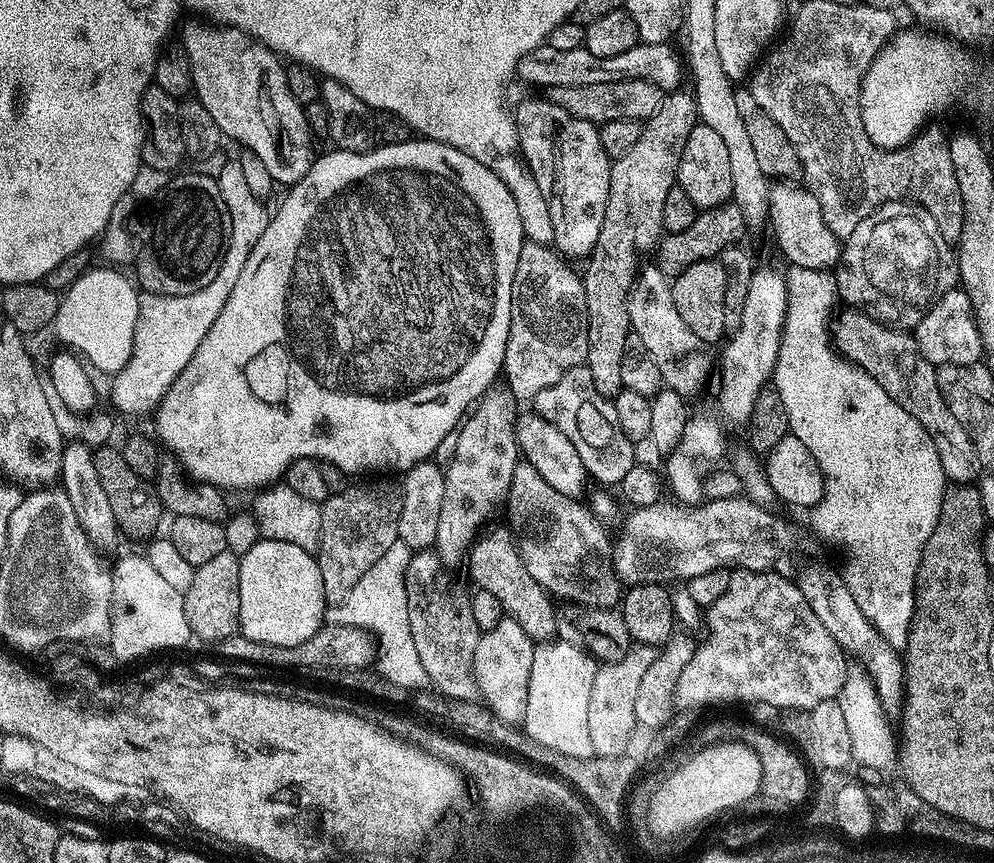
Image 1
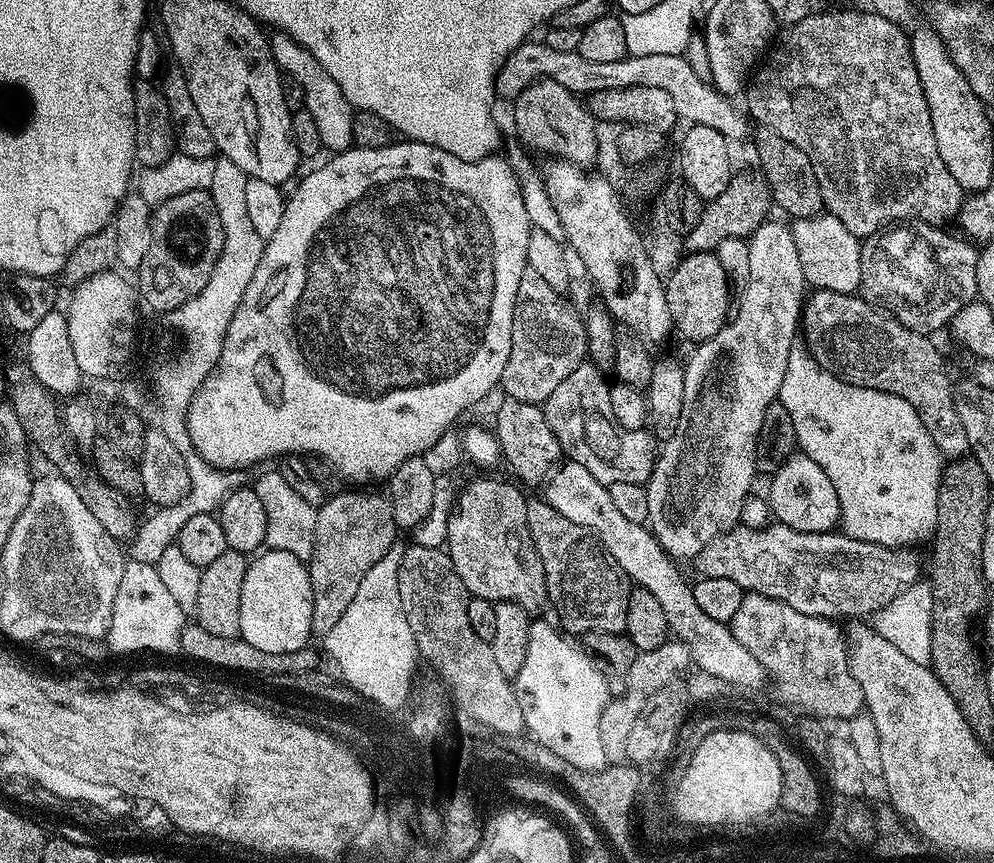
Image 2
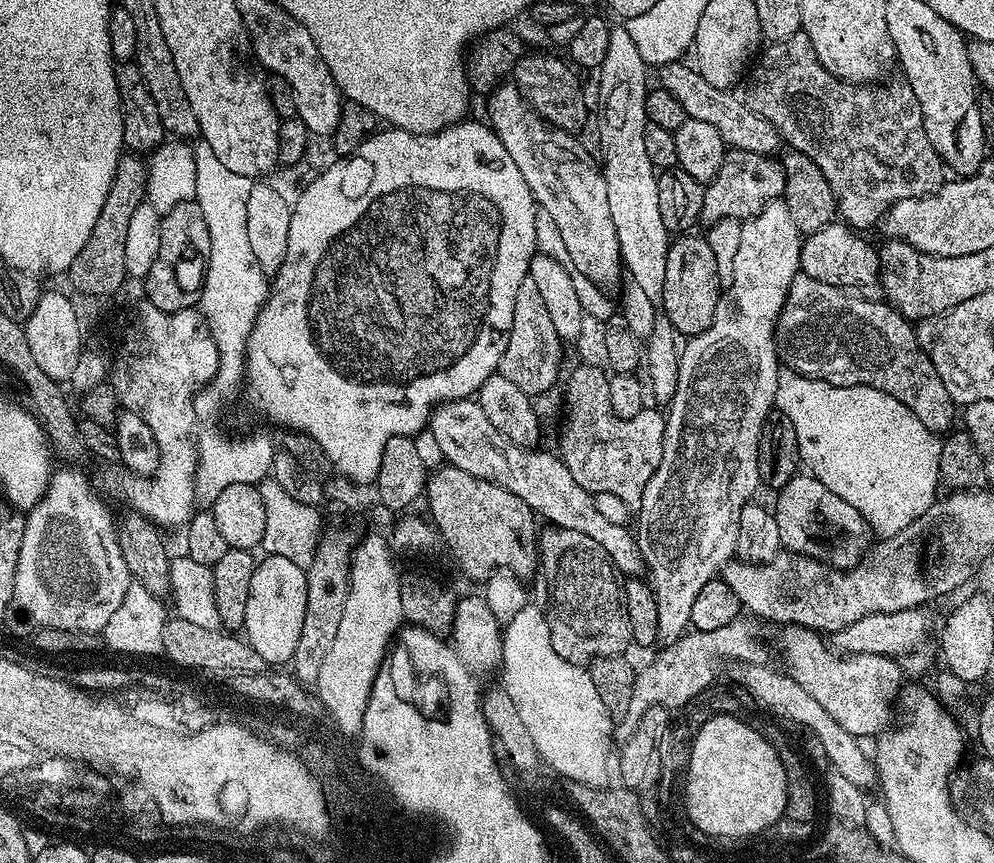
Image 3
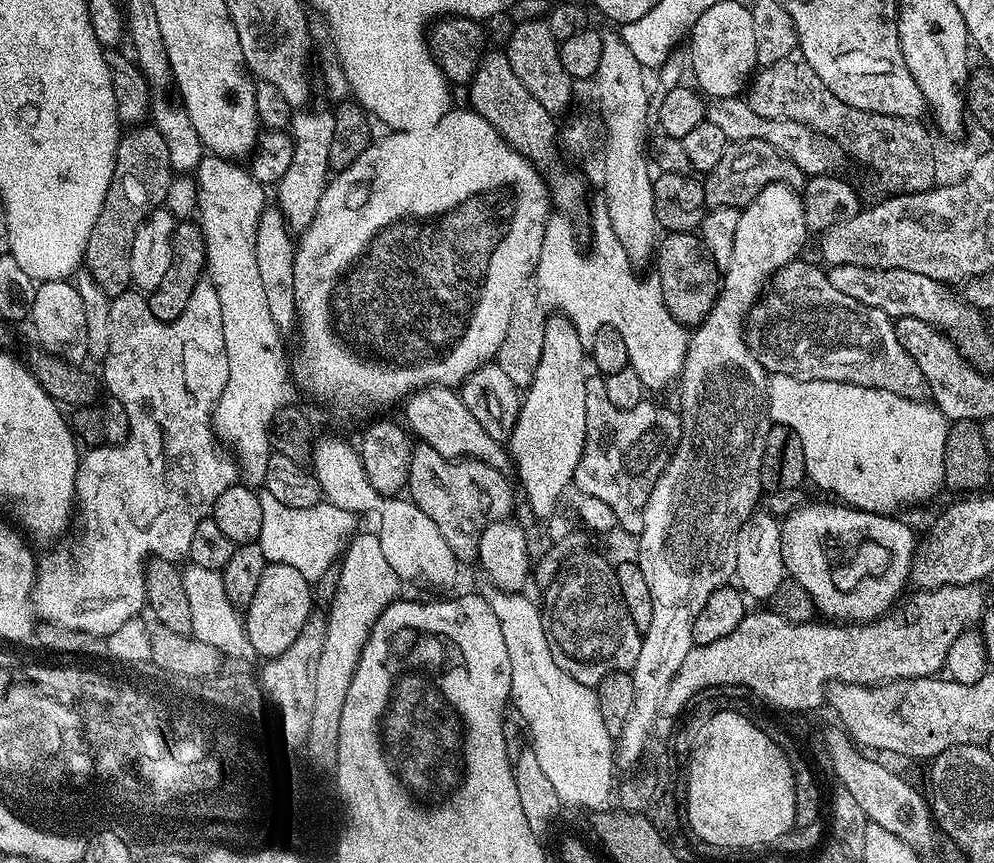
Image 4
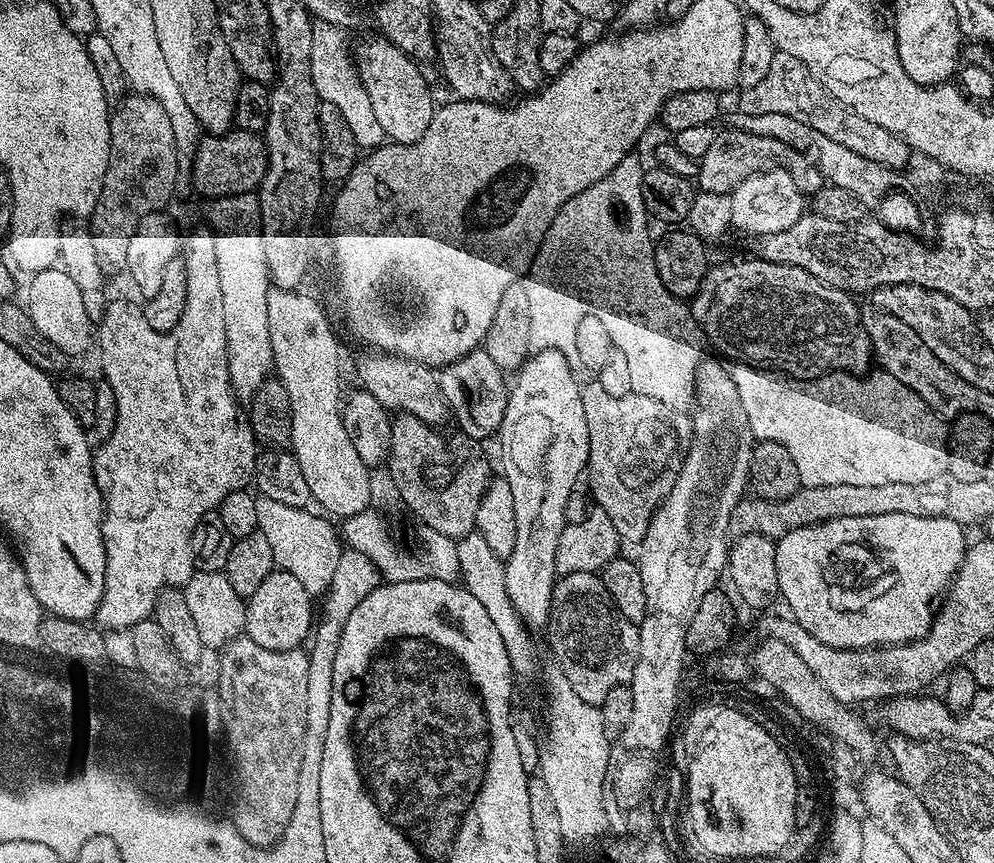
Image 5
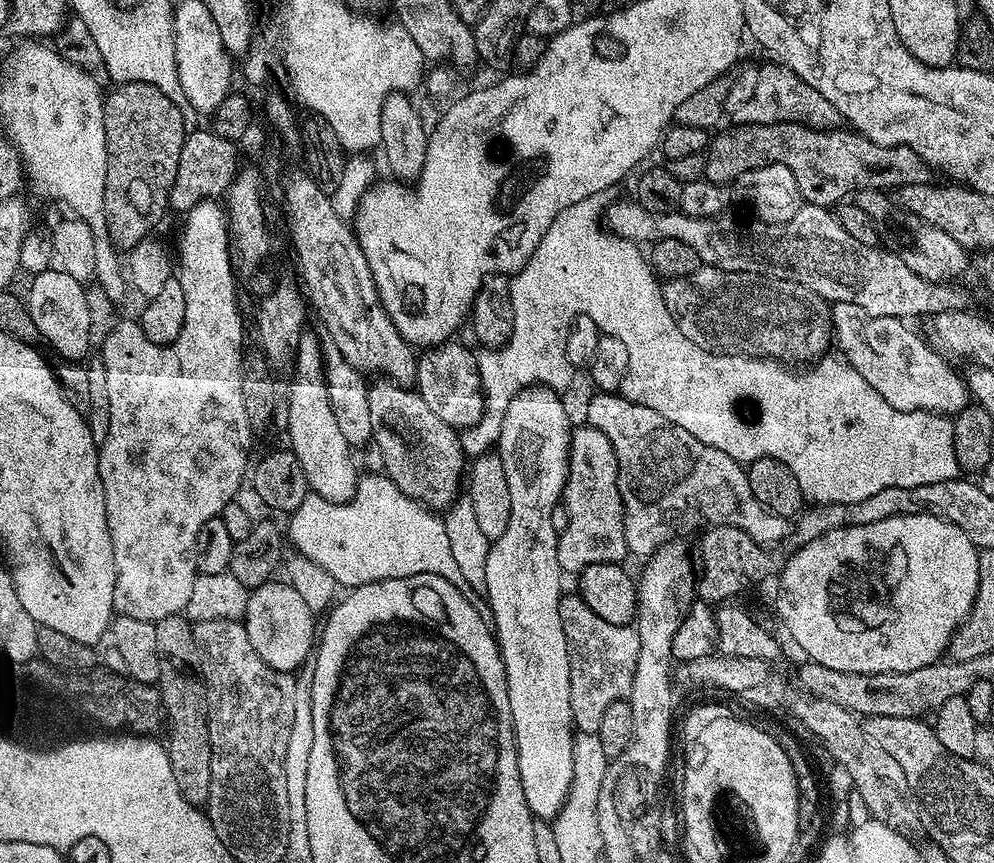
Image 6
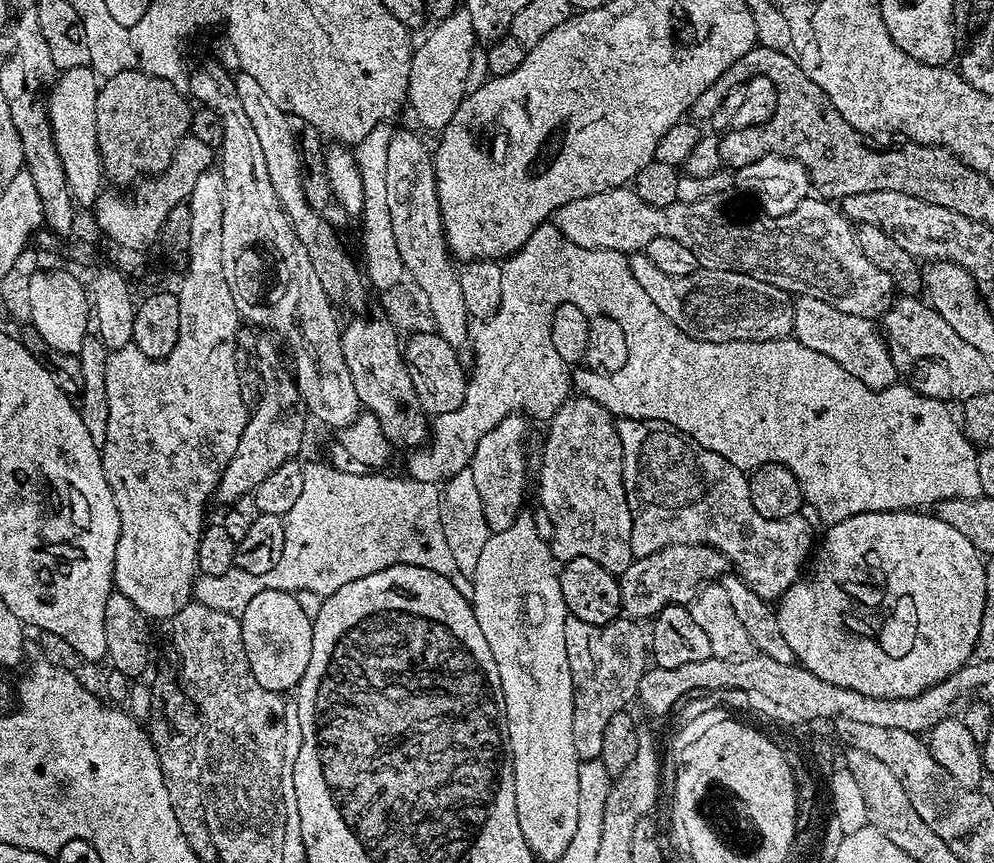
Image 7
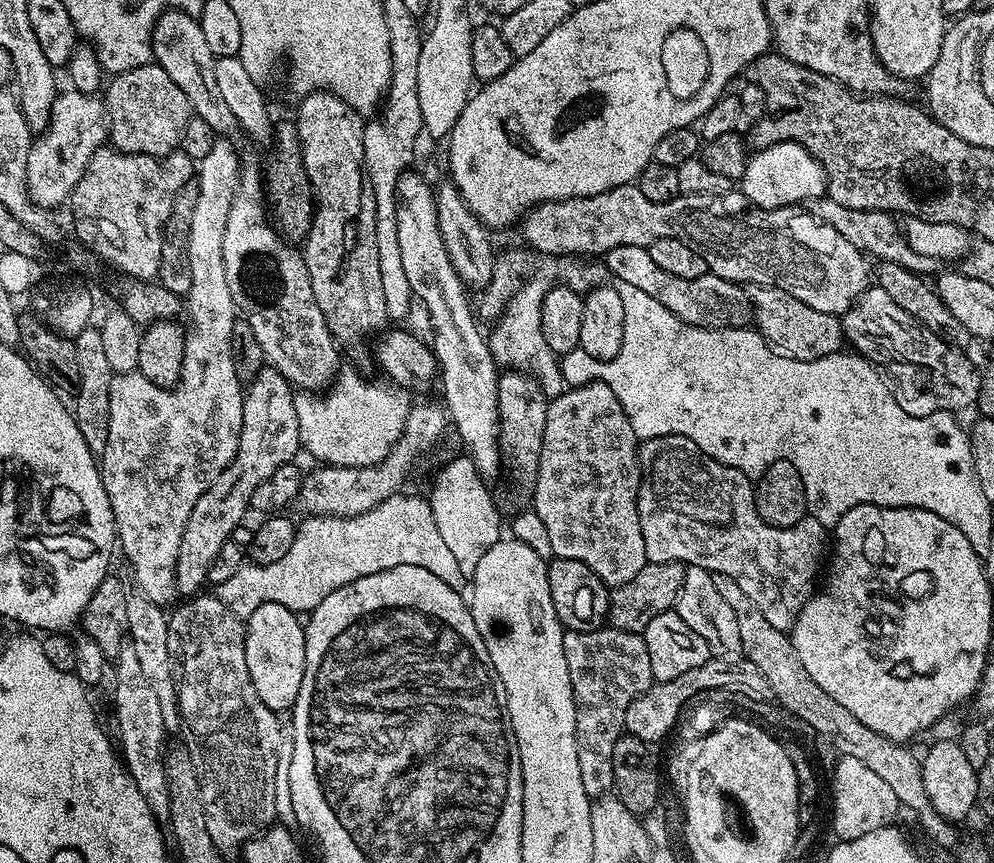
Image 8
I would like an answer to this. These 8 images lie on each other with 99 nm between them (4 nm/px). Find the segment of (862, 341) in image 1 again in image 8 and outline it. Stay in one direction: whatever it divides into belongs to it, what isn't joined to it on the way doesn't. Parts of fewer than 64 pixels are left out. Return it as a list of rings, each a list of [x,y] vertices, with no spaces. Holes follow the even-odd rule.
[[[614,246],[602,256],[603,267],[613,281],[635,286],[650,294],[657,302],[662,302],[670,314],[674,314],[682,322],[699,328],[739,328],[745,323],[746,296],[743,296],[741,285],[731,280],[723,280],[721,276],[711,274],[702,278],[678,278],[674,274],[666,274],[654,266],[648,249],[645,246]]]

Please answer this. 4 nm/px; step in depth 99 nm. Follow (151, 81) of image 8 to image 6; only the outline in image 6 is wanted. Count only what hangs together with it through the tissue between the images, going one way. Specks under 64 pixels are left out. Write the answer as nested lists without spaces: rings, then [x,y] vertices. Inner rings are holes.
[[[130,82],[113,87],[113,92],[107,93],[102,109],[104,125],[106,126],[106,178],[104,179],[104,211],[103,215],[109,224],[110,238],[113,240],[117,249],[131,250],[136,244],[143,240],[149,239],[152,228],[152,220],[160,220],[164,216],[164,211],[169,211],[170,190],[174,186],[174,178],[178,174],[178,154],[182,154],[182,146],[186,135],[186,125],[184,123],[184,113],[178,110],[178,106],[174,102],[170,102],[170,98],[166,98],[166,94],[162,94],[162,90],[153,84],[146,82]]]

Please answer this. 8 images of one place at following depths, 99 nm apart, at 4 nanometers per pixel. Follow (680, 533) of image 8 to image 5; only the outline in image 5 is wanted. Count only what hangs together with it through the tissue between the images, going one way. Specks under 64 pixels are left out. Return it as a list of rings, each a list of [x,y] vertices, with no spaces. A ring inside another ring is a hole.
[[[598,382],[584,384],[582,394],[582,410],[586,414],[586,430],[590,438],[588,466],[586,469],[587,491],[594,501],[595,507],[606,510],[610,522],[614,522],[614,530],[618,530],[621,541],[639,545],[646,530],[650,526],[652,516],[660,509],[661,504],[670,494],[674,482],[684,465],[688,448],[692,445],[692,422],[678,408],[666,406],[666,402],[658,402],[654,398],[630,395],[613,398],[606,394]]]

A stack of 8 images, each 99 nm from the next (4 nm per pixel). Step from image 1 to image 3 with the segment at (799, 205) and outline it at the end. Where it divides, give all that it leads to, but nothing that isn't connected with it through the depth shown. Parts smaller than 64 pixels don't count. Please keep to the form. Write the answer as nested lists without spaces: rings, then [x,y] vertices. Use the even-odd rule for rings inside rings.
[[[833,222],[822,230],[809,232],[803,237],[800,245],[800,272],[810,278],[818,278],[818,282],[826,282],[826,286],[834,286],[838,290],[860,296],[863,300],[880,300],[882,296],[882,277],[880,275],[880,258],[877,249],[872,249],[863,240],[859,231],[853,230],[843,222]]]

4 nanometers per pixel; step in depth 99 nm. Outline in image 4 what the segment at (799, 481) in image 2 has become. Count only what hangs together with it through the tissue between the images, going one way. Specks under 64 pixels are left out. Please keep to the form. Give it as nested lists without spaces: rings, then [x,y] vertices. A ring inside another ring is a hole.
[[[805,502],[799,508],[793,509],[791,513],[783,517],[780,525],[781,530],[781,550],[782,562],[784,563],[784,571],[789,577],[792,576],[795,587],[800,588],[812,600],[815,611],[821,617],[827,618],[832,622],[867,622],[869,620],[877,620],[885,612],[889,611],[901,599],[900,591],[904,588],[904,583],[909,583],[912,575],[912,557],[916,554],[918,547],[918,536],[915,536],[906,525],[892,514],[881,514],[879,512],[864,512],[860,508],[845,506],[840,502],[832,502],[836,504],[811,504]]]

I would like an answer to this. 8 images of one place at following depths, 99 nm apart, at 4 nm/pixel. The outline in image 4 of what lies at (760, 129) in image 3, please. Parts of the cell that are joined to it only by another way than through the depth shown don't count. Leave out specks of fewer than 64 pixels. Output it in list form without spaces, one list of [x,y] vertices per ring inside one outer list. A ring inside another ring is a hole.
[[[721,96],[713,99],[706,108],[706,118],[726,134],[729,142],[733,140],[761,140],[770,142],[774,150],[778,150],[790,162],[794,162],[804,174],[822,176],[839,173],[842,166],[843,153],[832,142],[819,133],[808,128],[804,123],[793,120],[779,120],[778,118],[762,118],[750,110],[747,99],[740,96]]]

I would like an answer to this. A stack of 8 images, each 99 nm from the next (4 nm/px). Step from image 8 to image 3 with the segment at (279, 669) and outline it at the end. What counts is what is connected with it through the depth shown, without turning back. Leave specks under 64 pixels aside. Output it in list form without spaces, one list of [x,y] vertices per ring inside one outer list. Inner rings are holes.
[[[265,555],[263,559],[257,563],[254,578],[250,578],[250,598],[246,598],[248,618],[242,632],[265,665],[284,666],[291,661],[294,650],[298,650],[302,618],[306,618],[308,605],[308,574],[285,556]]]

